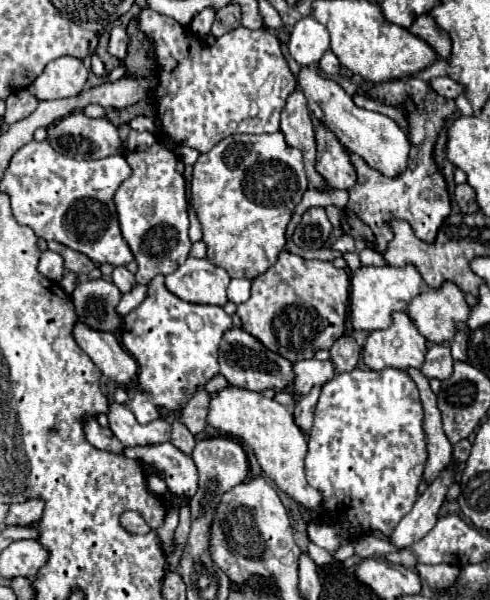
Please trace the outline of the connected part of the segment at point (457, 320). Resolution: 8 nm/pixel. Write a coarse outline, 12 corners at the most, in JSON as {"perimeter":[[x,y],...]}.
{"perimeter":[[453,282],[423,288],[407,314],[429,342],[449,342],[469,304]]}

